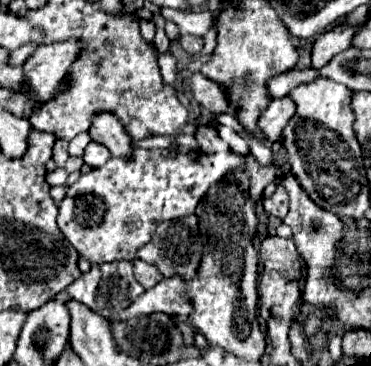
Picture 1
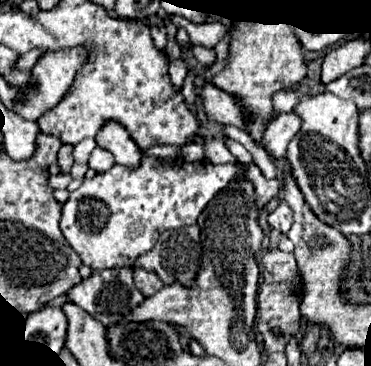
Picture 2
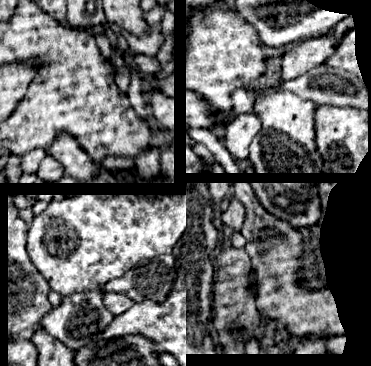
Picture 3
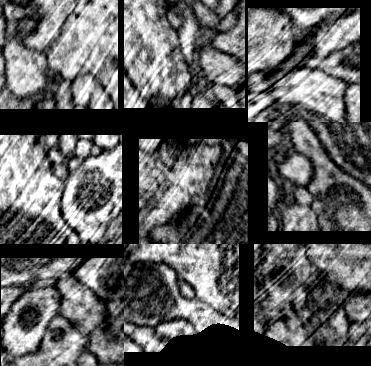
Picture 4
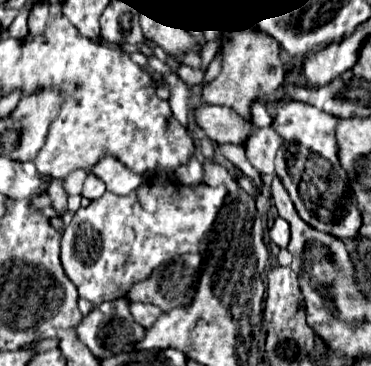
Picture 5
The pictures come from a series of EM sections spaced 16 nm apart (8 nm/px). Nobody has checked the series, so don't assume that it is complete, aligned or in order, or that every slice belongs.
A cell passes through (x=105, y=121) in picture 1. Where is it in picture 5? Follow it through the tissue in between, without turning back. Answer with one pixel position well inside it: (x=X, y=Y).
(x=121, y=181)

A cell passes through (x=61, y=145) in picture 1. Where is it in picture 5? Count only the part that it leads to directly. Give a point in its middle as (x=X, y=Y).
(x=59, y=199)

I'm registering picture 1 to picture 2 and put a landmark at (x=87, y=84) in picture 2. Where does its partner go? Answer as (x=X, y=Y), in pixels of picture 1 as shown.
(x=78, y=79)

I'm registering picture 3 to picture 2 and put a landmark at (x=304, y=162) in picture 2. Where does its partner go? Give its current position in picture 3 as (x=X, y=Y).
(x=265, y=160)

